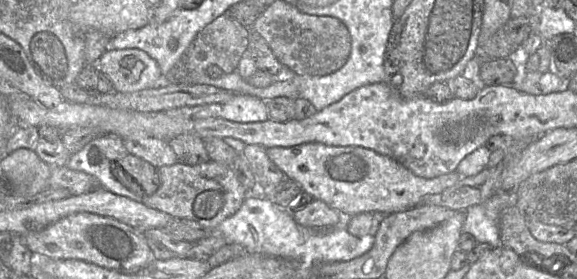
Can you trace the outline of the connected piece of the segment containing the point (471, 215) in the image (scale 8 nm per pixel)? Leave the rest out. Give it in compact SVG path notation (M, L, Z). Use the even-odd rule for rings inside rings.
M482 204L473 205L463 213L463 232L473 235L478 243L486 243L492 249L501 247L498 223L487 216Z

